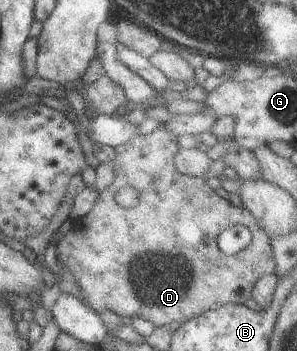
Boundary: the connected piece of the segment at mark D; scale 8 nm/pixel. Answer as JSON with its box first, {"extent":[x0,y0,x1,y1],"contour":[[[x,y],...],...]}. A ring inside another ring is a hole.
{"extent":[56,122,276,327],"contour":[[[161,122],[160,125],[151,132],[151,134],[135,135],[131,137],[128,142],[120,144],[119,146],[114,146],[115,158],[113,158],[112,162],[113,170],[115,170],[115,177],[113,178],[113,182],[100,192],[99,198],[97,198],[92,209],[87,214],[79,217],[75,222],[73,222],[72,225],[74,227],[71,225],[71,228],[60,237],[60,240],[56,244],[57,262],[59,262],[63,268],[66,267],[67,270],[73,274],[78,285],[77,288],[81,290],[83,302],[85,302],[85,304],[91,307],[95,312],[110,310],[115,314],[128,316],[130,319],[144,318],[145,320],[149,320],[149,322],[153,322],[156,327],[163,325],[169,326],[171,323],[175,322],[183,324],[184,322],[191,320],[191,318],[203,314],[206,310],[223,306],[223,304],[245,304],[245,302],[247,302],[251,297],[254,282],[257,282],[257,280],[259,280],[261,276],[265,276],[265,274],[274,274],[275,272],[276,264],[275,258],[273,258],[270,237],[265,234],[265,230],[261,230],[261,226],[257,224],[255,216],[253,216],[253,214],[251,214],[251,212],[245,207],[234,206],[227,199],[221,197],[220,194],[217,194],[215,190],[207,185],[206,178],[187,176],[175,170],[173,164],[174,156],[180,148],[180,146],[177,146],[177,138],[178,136],[176,134],[171,134],[171,132],[169,132]],[[123,186],[131,186],[131,188],[137,190],[137,194],[139,194],[139,202],[137,202],[137,206],[121,208],[121,206],[115,202],[115,194],[117,194]],[[236,224],[243,224],[243,226],[249,228],[252,236],[251,242],[249,242],[249,245],[245,249],[237,252],[237,254],[226,255],[217,247],[217,238],[219,238],[219,234],[221,234],[223,230],[235,226]],[[149,252],[173,252],[175,258],[185,260],[185,264],[189,264],[191,268],[161,268],[161,266],[159,266],[161,260],[163,260],[163,264],[169,264],[169,256],[171,256],[171,254],[165,254],[165,256],[147,256],[147,268],[137,268],[139,258],[143,258],[143,254],[149,254]]]}

